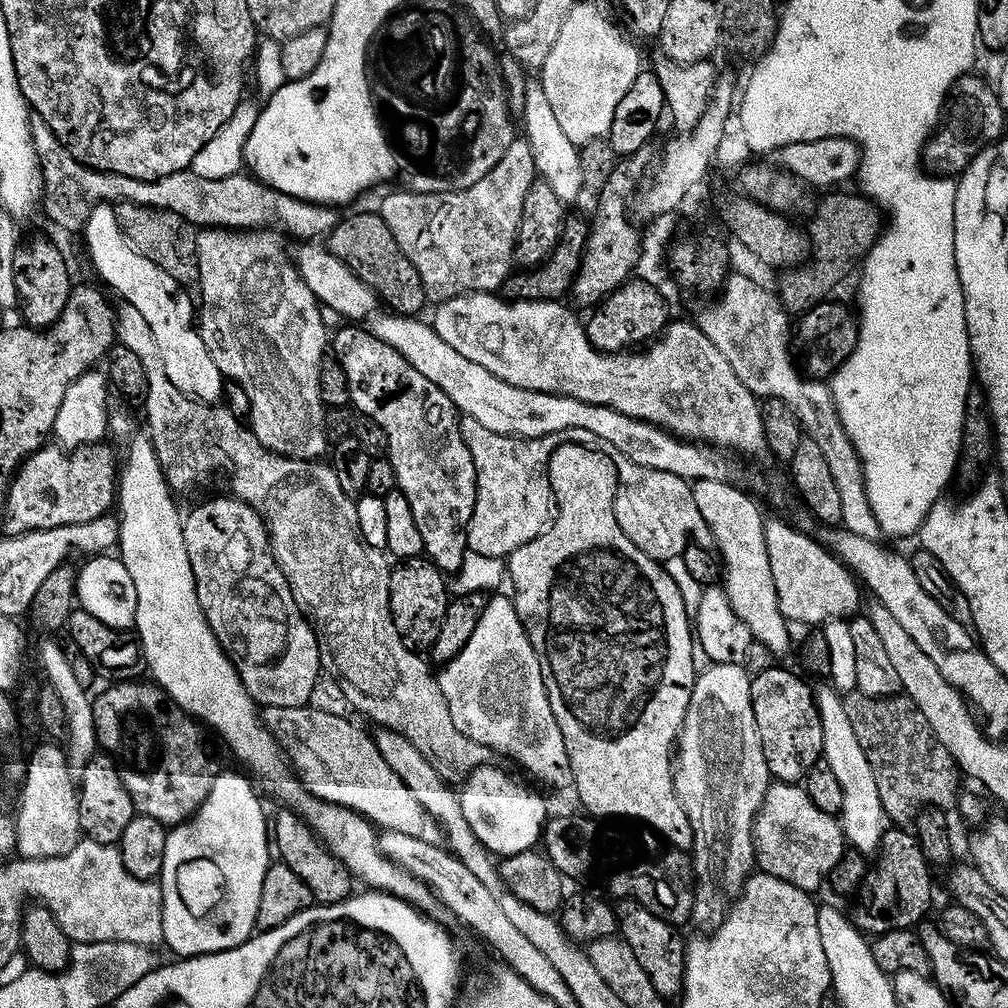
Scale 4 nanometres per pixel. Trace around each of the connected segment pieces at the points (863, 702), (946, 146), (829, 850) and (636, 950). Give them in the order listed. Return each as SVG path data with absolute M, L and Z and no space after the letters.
M852 694L846 700L850 714L850 726L854 726L854 734L858 734L858 742L862 750L866 750L866 762L870 762L870 770L874 770L874 782L878 782L878 798L882 798L884 815L893 825L908 826L925 808L942 808L952 810L957 807L962 773L953 756L938 742L934 730L930 730L930 722L926 722L926 714L918 710L918 706L907 696L861 696Z
M965 74L952 83L946 101L946 115L936 131L931 133L928 143L923 149L923 159L936 174L960 174L973 156L985 146L995 145L1001 136L1005 135L1004 117L1006 111L1000 104L997 89L987 84L977 74Z
M769 783L756 814L754 839L759 871L761 868L765 877L782 878L782 882L790 882L809 894L827 881L846 851L844 829L839 819L818 810L799 783Z
M627 898L615 901L616 920L619 924L618 936L630 951L642 970L646 970L646 978L650 978L650 986L658 990L658 994L665 998L679 997L684 990L684 950L685 937L680 937L673 925L667 924L658 914L650 914L646 906Z

